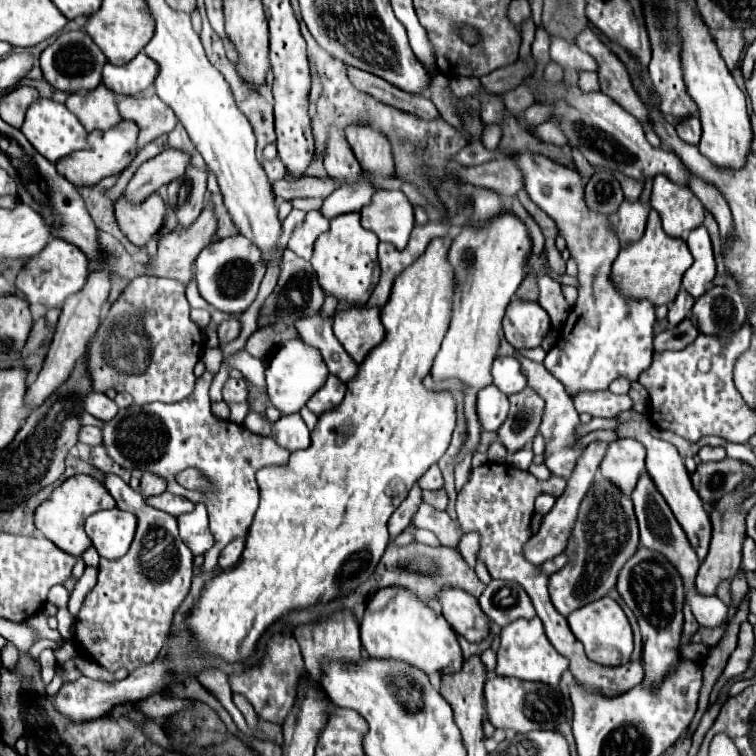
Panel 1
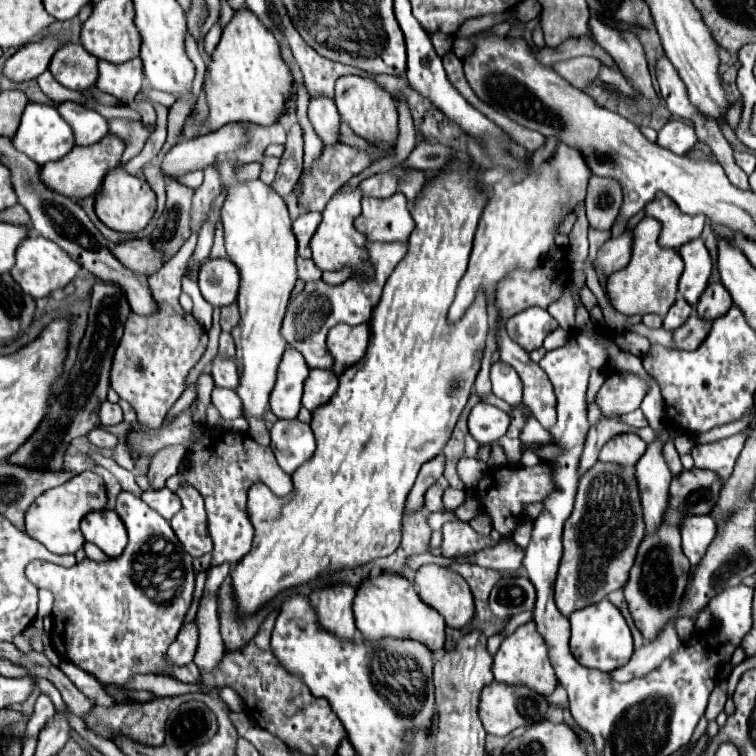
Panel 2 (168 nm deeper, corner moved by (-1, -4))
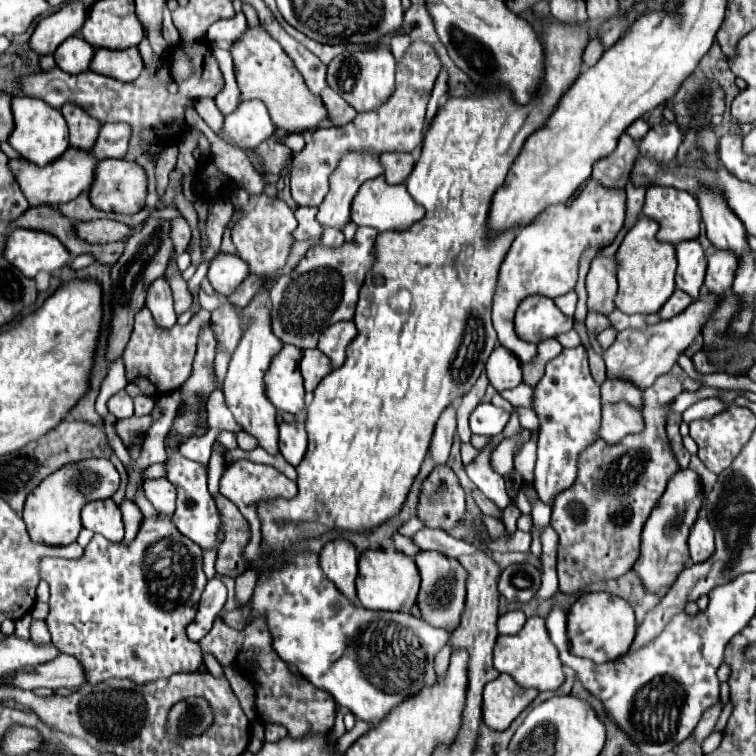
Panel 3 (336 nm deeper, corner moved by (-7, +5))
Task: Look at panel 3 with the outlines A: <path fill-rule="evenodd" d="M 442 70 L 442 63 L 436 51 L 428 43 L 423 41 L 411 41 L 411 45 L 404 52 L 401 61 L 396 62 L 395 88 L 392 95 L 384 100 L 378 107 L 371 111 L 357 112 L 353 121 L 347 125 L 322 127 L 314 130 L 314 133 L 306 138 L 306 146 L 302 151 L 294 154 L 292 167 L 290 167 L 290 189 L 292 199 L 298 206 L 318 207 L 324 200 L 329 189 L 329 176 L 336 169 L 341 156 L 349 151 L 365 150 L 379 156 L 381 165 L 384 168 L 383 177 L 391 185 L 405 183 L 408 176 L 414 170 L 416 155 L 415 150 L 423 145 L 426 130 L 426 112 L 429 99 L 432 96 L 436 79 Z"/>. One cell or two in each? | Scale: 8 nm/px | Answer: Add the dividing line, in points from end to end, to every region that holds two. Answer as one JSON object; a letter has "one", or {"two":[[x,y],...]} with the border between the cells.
{"A":{"two":[[413,154],[405,151],[384,151],[378,155]]}}

